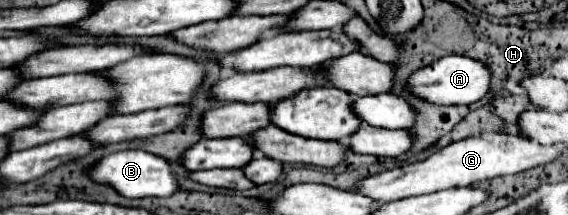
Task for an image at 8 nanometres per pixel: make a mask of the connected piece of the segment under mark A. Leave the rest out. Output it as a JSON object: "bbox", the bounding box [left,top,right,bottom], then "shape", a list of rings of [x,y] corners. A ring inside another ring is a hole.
{"bbox":[408,55,492,105],"shape":[[[446,55],[434,61],[432,65],[418,69],[408,79],[408,89],[418,97],[428,99],[430,103],[468,105],[482,99],[490,91],[490,83],[492,83],[492,69],[486,63],[472,61],[470,57],[462,57],[462,55]]]}

